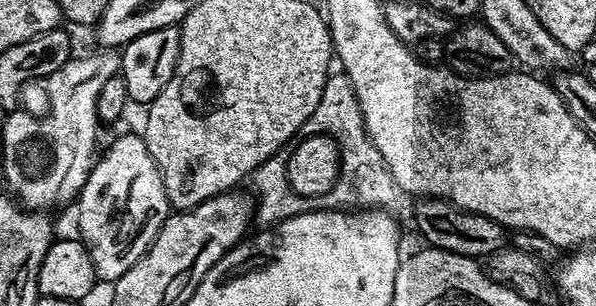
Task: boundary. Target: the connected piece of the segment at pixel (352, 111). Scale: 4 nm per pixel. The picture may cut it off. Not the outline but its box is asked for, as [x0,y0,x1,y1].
[252,73,400,225]

